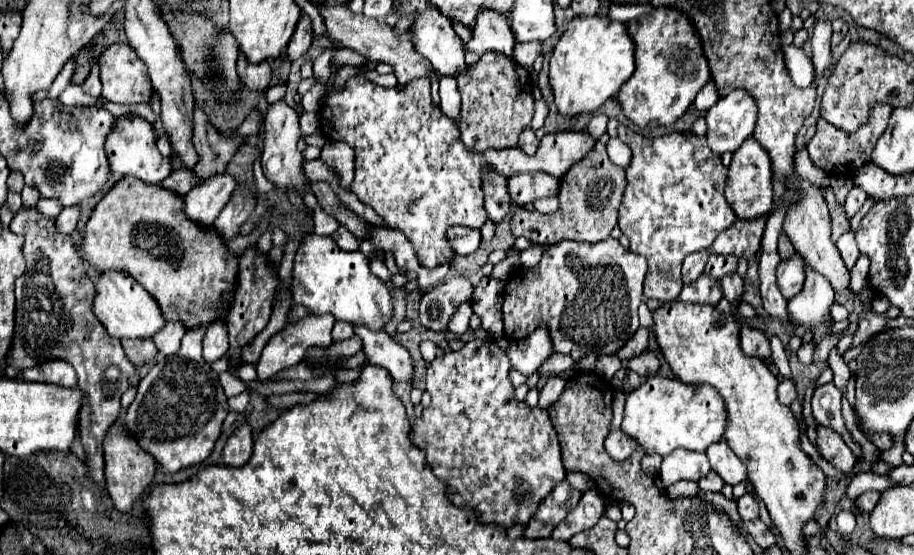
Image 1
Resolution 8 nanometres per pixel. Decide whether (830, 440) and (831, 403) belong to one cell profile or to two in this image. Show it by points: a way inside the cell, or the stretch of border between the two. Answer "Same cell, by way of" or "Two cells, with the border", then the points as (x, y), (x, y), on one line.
Two cells, with the border (819, 425), (829, 427), (836, 431), (836, 433), (839, 433), (843, 440), (849, 444), (852, 453), (858, 459)

